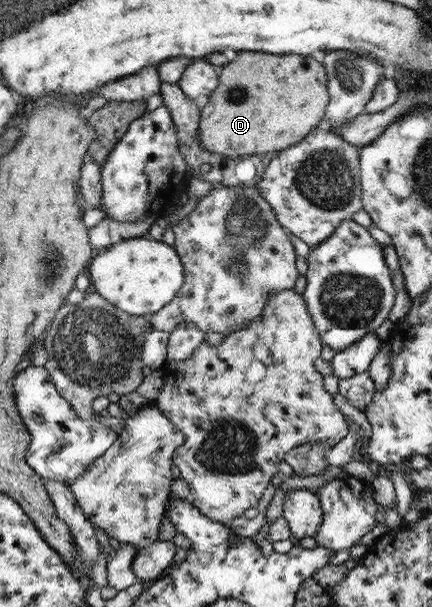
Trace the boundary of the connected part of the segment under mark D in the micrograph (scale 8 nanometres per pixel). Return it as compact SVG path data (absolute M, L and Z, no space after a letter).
M239 51L232 55L232 59L222 67L218 68L218 85L210 94L209 102L200 109L201 120L199 120L198 141L202 147L209 152L226 156L227 158L250 158L251 155L260 156L267 159L278 152L301 142L310 134L311 130L321 126L321 122L326 115L327 105L330 104L329 75L326 67L313 57L300 54L285 54L285 56L273 56L271 53L259 51Z

